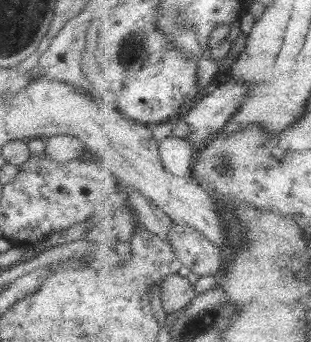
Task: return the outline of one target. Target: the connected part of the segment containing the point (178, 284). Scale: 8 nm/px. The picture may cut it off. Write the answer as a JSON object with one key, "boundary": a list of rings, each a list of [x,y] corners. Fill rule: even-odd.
{"boundary":[[[169,275],[160,284],[161,303],[168,316],[179,314],[181,308],[188,307],[195,298],[195,289],[186,276]]]}

